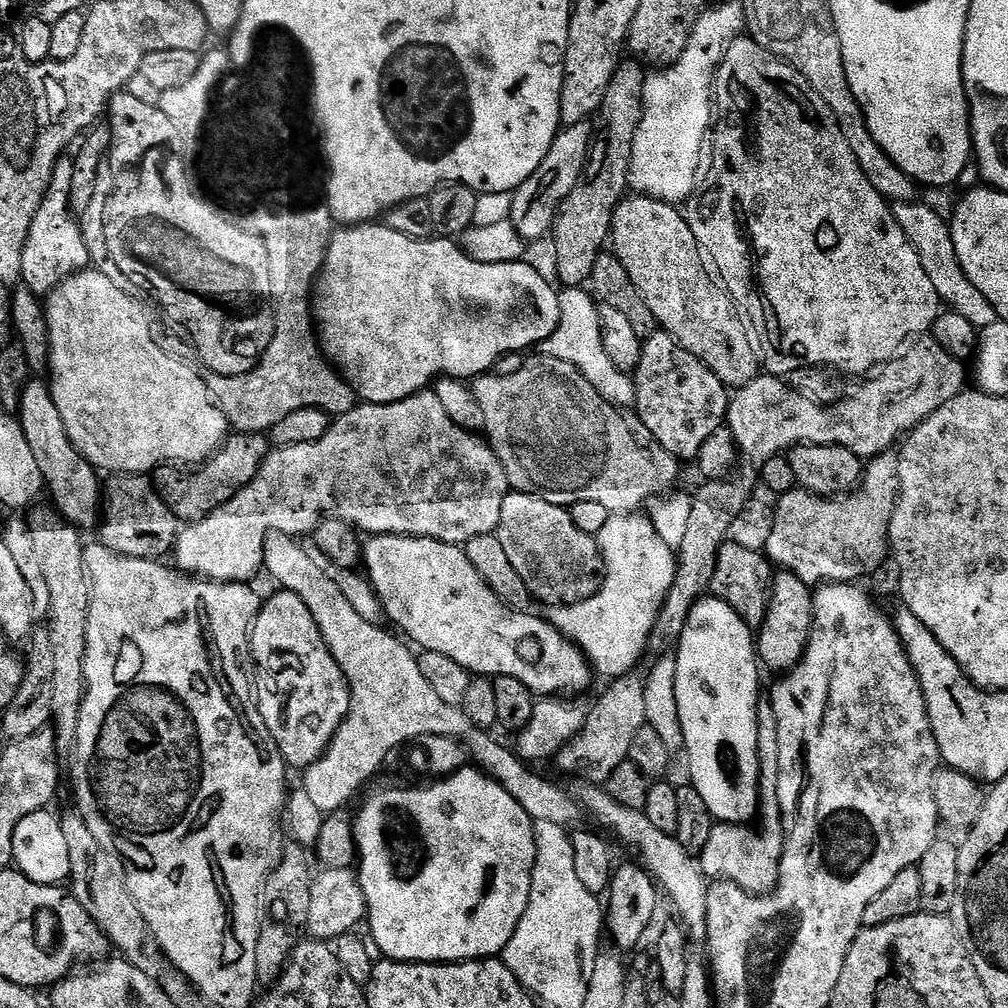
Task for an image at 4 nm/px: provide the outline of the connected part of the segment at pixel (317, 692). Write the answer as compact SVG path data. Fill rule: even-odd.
M276 590L272 597L265 599L260 605L260 613L256 615L256 620L252 624L250 633L250 656L252 652L252 660L256 663L256 676L254 672L254 695L256 698L256 709L260 711L260 716L264 719L264 732L270 737L276 749L284 755L285 765L289 769L303 770L308 768L319 760L328 749L328 743L336 736L336 731L340 729L340 723L344 721L346 714L350 708L350 690L348 689L348 679L345 678L343 670L338 666L338 662L330 654L330 650L326 646L326 642L322 638L322 634L318 630L318 626L314 622L314 618L310 614L310 610L306 610L306 602L302 602L302 598L298 598L298 594L293 592L285 592Z

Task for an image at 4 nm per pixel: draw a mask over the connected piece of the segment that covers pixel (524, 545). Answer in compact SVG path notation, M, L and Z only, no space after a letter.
M528 490L509 491L502 502L500 527L494 534L510 557L510 566L518 570L537 601L545 600L551 606L583 602L599 590L604 579L606 569L600 545L595 535L578 528L567 507L559 508L548 500L551 499Z

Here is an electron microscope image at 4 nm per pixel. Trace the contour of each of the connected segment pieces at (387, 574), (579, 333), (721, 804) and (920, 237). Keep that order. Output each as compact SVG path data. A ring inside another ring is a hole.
M372 534L372 535L369 535L367 539L363 541L362 564L363 564L363 567L365 566L368 567L368 570L366 570L366 577L369 583L372 584L372 588L376 592L377 599L380 600L380 604L383 608L383 615L387 617L387 619L388 618L392 619L393 622L396 623L397 626L401 628L401 630L399 629L399 631L403 633L403 635L407 637L407 639L411 641L413 645L421 644L419 647L423 649L423 651L425 652L437 652L438 654L445 655L446 658L453 659L454 662L458 664L458 666L462 666L465 669L465 671L467 671L469 674L475 674L477 677L480 677L480 678L495 678L497 676L509 676L510 678L518 678L518 682L522 682L523 684L525 684L526 687L528 687L529 690L531 690L531 692L533 692L537 697L540 697L540 698L555 697L557 693L559 693L559 692L556 692L559 690L559 688L584 688L587 686L588 683L591 682L592 676L594 677L594 669L592 665L589 664L587 656L585 656L584 653L581 652L580 649L577 648L576 645L573 644L572 641L569 640L567 636L564 636L562 633L560 633L560 629L556 627L555 623L548 622L548 624L546 624L544 621L539 620L539 618L536 617L536 614L529 614L527 612L518 612L516 611L515 608L510 608L508 607L508 605L502 603L502 601L499 600L499 598L494 594L494 590L490 590L488 588L488 584L482 578L482 574L478 574L478 570L474 570L474 566L470 562L470 558L467 556L467 554L464 553L463 547L457 546L454 544L443 544L440 540L431 540L430 538L426 538L425 536L394 536L391 534Z
M564 290L559 293L560 297L560 321L554 330L554 334L549 340L544 341L542 348L546 350L556 360L561 360L561 365L567 366L569 369L575 370L583 379L589 380L593 386L598 389L606 399L617 406L635 405L636 402L636 381L629 373L620 372L618 366L614 366L614 362L610 362L610 358L604 349L602 342L602 330L600 329L600 308L597 301L593 299L587 291L584 290Z
M708 594L699 599L695 606L690 610L689 617L686 618L685 628L681 632L678 643L675 645L676 653L674 659L677 664L677 702L678 718L682 722L682 734L684 743L682 752L688 755L688 772L692 775L690 784L696 788L698 794L702 796L702 801L709 808L709 814L713 821L722 824L740 824L747 825L755 821L758 816L758 809L761 807L760 782L759 782L759 750L758 750L758 714L756 713L762 703L760 697L760 672L761 665L758 663L756 654L756 642L753 629L738 618L738 614L726 602L716 599L715 596Z
M916 202L905 207L908 209L902 214L899 213L898 219L900 228L907 234L911 244L915 246L920 260L928 260L926 274L930 274L930 282L934 282L934 290L938 290L941 301L949 309L961 312L977 330L997 323L996 311L992 309L990 302L978 290L978 286L974 286L970 282L970 278L966 278L966 274L958 262L949 221L945 217L943 220L934 209L927 208L926 205L920 203Z

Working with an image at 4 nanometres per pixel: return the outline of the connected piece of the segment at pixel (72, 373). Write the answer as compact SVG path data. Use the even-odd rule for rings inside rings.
M95 270L77 272L76 275L63 280L55 290L48 293L44 317L48 320L48 359L47 371L52 371L50 387L52 390L52 404L58 410L58 414L64 423L66 434L70 442L80 451L81 456L89 461L93 468L101 473L139 473L148 474L157 469L165 462L176 462L174 460L204 460L207 461L223 445L230 432L228 419L224 412L213 399L212 392L208 389L205 377L195 367L192 368L184 360L171 356L158 341L152 337L152 324L144 313L144 308L131 296L131 291L123 292L117 281L106 278L106 274Z

